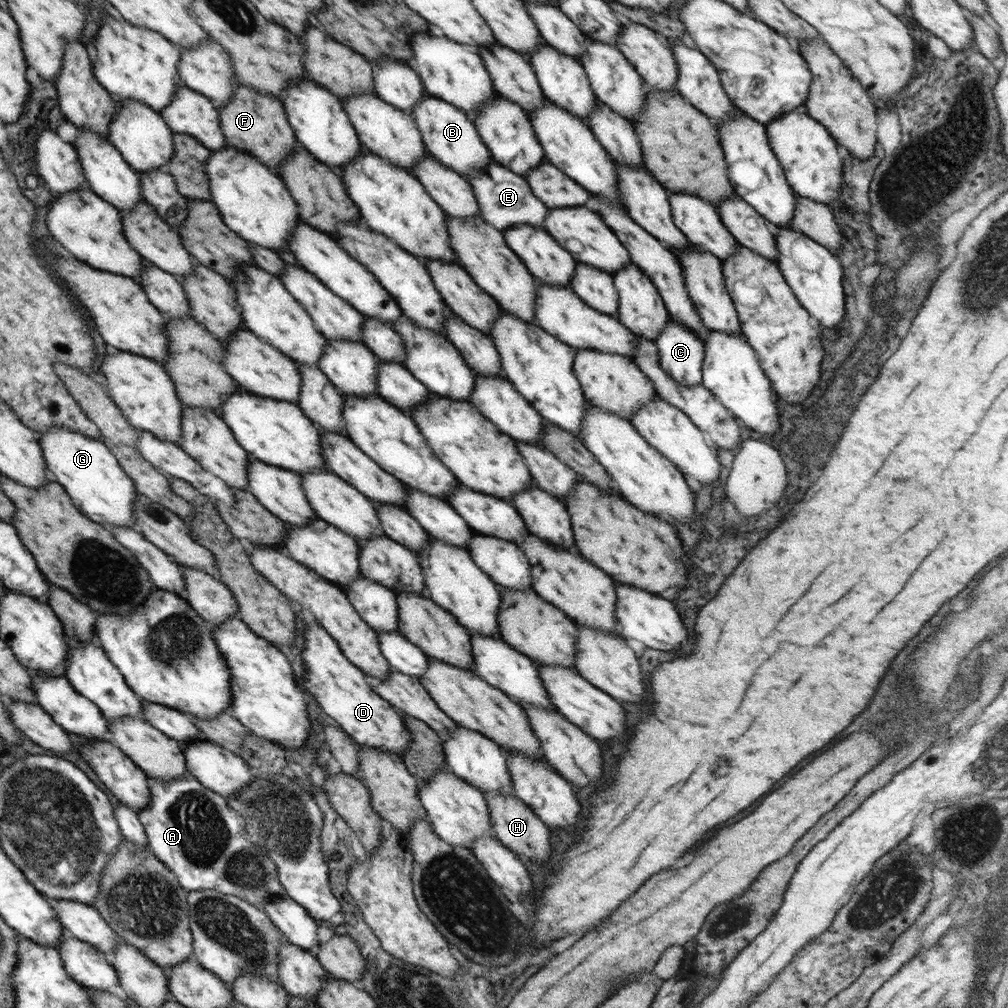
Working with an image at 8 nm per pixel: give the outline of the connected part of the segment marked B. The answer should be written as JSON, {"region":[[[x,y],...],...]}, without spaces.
{"region":[[[424,93],[410,115],[416,121],[427,152],[434,155],[442,166],[454,170],[464,178],[469,178],[470,175],[477,175],[479,170],[485,171],[485,168],[490,166],[490,162],[494,162],[475,124],[462,109],[430,93]]]}

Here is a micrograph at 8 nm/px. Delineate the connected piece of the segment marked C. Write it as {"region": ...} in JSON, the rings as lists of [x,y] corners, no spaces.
{"region":[[[672,317],[655,340],[660,368],[684,388],[702,384],[705,345],[691,328]]]}

